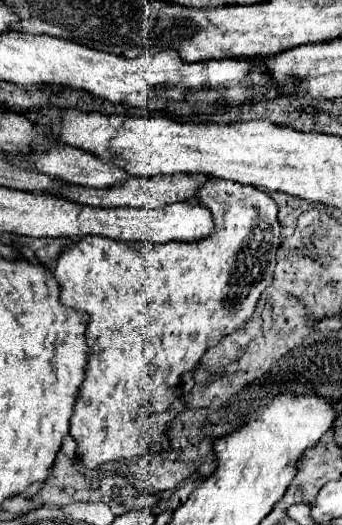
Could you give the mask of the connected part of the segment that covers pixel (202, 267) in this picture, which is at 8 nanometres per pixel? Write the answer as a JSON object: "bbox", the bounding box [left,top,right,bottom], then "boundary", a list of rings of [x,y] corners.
{"bbox":[55,177,281,469],"boundary":[[[209,177],[205,185],[199,187],[197,197],[193,199],[193,203],[201,203],[203,207],[207,207],[213,215],[215,221],[215,229],[213,233],[209,233],[207,237],[199,239],[199,241],[169,241],[163,245],[155,245],[149,241],[129,241],[129,243],[121,243],[121,241],[111,241],[107,237],[81,237],[77,241],[73,241],[73,245],[67,245],[59,259],[57,259],[57,267],[55,267],[55,277],[61,283],[61,301],[77,311],[85,311],[89,315],[89,325],[87,325],[87,347],[91,351],[87,367],[85,367],[85,379],[79,387],[79,395],[77,395],[77,403],[75,403],[75,411],[71,415],[71,437],[77,441],[77,455],[83,461],[85,467],[95,469],[99,463],[107,463],[113,459],[133,459],[133,457],[141,457],[147,451],[163,451],[169,447],[169,439],[165,435],[167,431],[167,423],[183,409],[181,403],[181,395],[179,395],[179,381],[181,375],[185,371],[193,371],[195,365],[199,363],[201,355],[207,349],[207,341],[213,335],[229,335],[231,331],[239,329],[245,321],[249,321],[251,313],[255,311],[257,299],[259,295],[265,291],[267,285],[271,285],[273,279],[273,269],[275,269],[275,251],[281,243],[281,229],[279,229],[279,221],[277,221],[277,203],[263,191],[257,189],[253,185],[241,185],[241,183],[233,183],[233,181],[223,181],[223,179],[213,179]]]}

